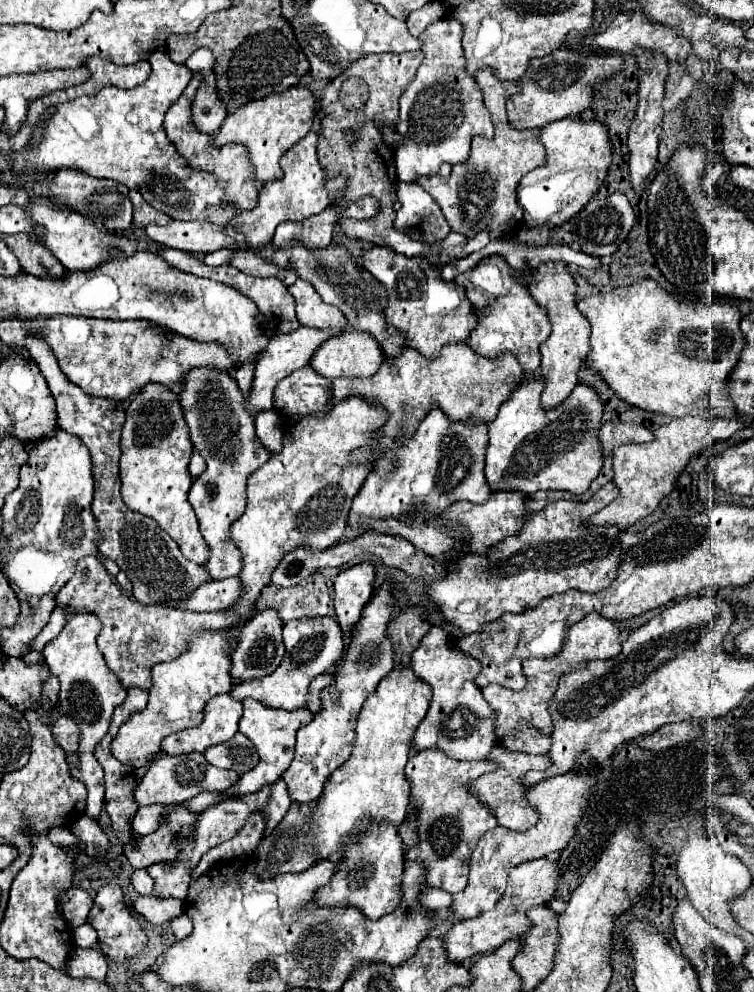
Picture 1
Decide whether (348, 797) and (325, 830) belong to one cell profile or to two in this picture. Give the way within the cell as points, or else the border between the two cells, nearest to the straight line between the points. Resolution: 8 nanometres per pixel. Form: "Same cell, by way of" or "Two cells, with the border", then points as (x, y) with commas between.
Same cell, by way of (342, 816)

